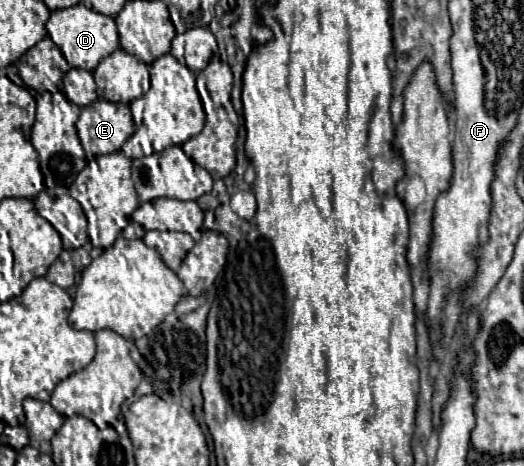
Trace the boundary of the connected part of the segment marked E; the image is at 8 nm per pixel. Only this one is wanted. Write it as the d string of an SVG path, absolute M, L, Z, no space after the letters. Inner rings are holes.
M104 98L94 102L94 106L82 108L76 128L88 156L118 152L134 134L130 106L106 102Z

